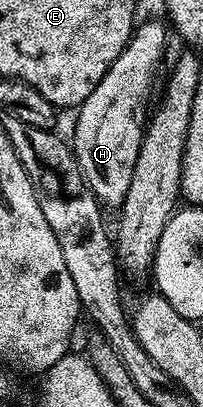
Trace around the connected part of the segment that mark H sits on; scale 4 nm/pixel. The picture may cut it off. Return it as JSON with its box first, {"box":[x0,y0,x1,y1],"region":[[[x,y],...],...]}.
{"box":[70,22,170,208],"region":[[[144,22],[141,26],[139,23],[133,29],[132,39],[126,44],[118,60],[110,64],[106,76],[98,80],[98,88],[94,88],[94,92],[90,92],[90,96],[86,96],[84,103],[75,111],[76,123],[72,126],[72,138],[70,137],[72,155],[78,160],[82,176],[104,208],[108,206],[119,208],[126,200],[126,191],[130,188],[130,180],[134,177],[134,164],[138,164],[138,152],[144,139],[146,119],[150,114],[148,97],[152,94],[152,85],[156,82],[156,69],[164,58],[164,49],[168,46],[168,34],[170,35],[169,27],[161,22]]]}

